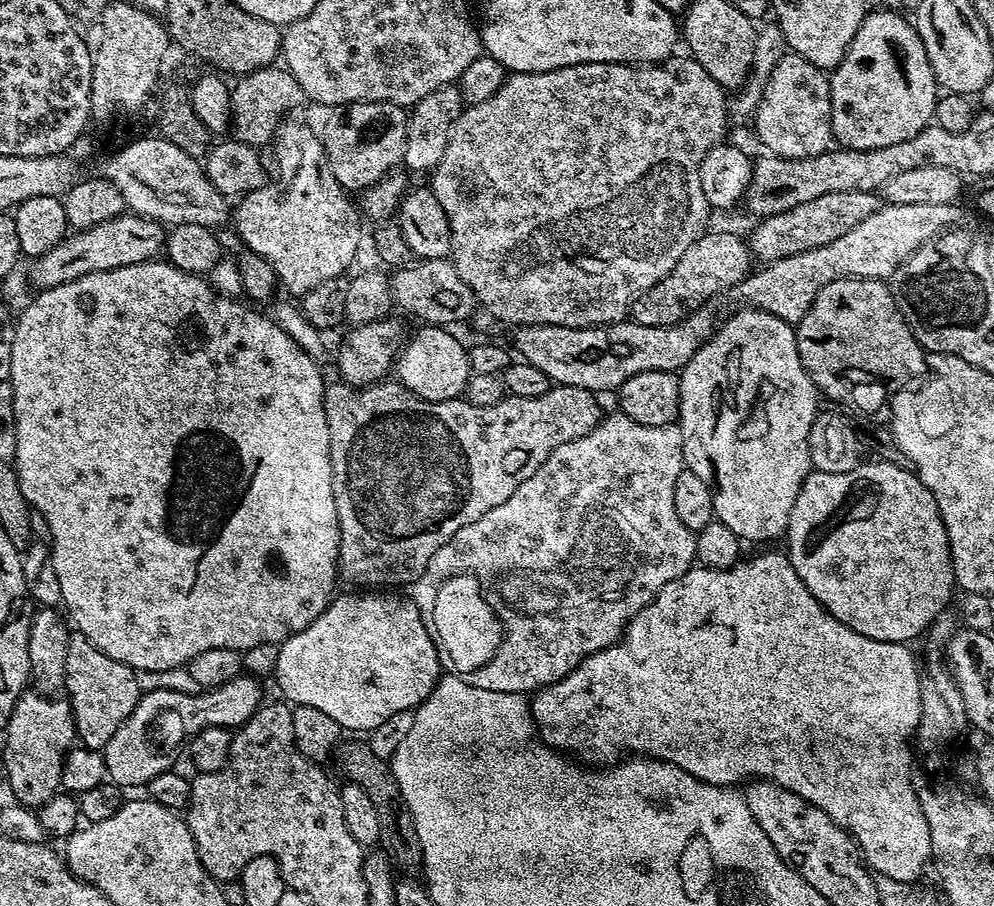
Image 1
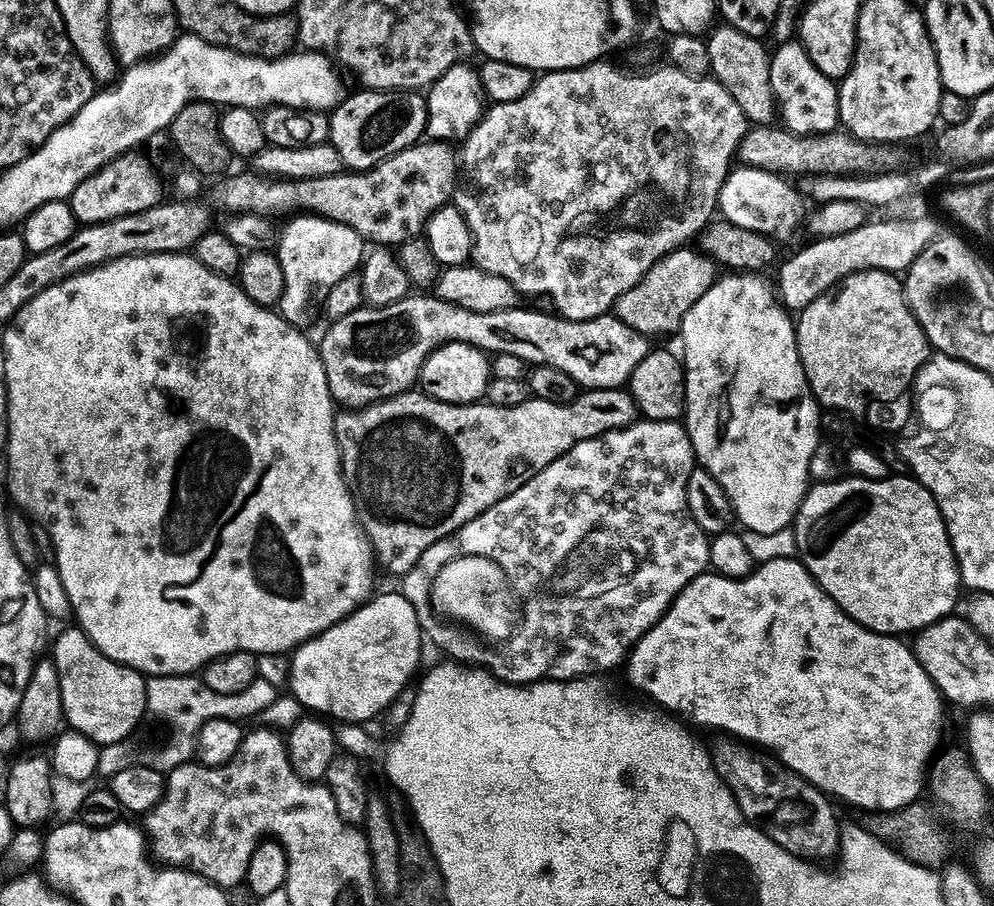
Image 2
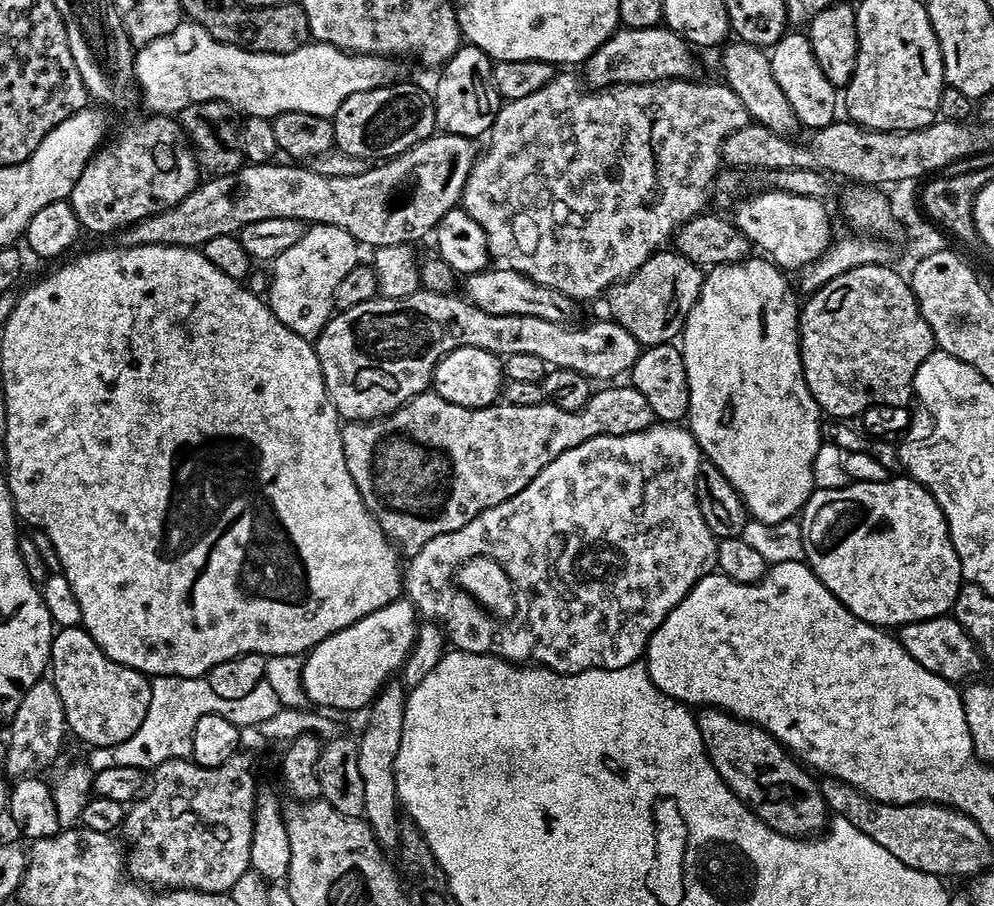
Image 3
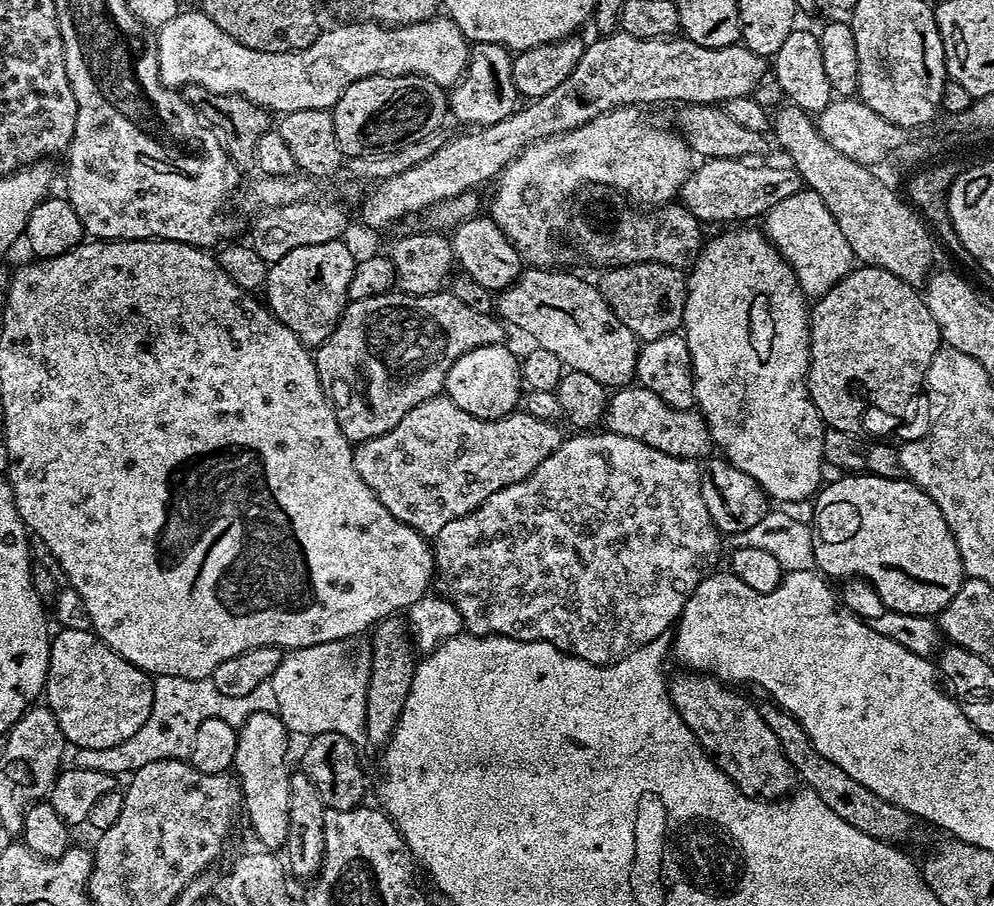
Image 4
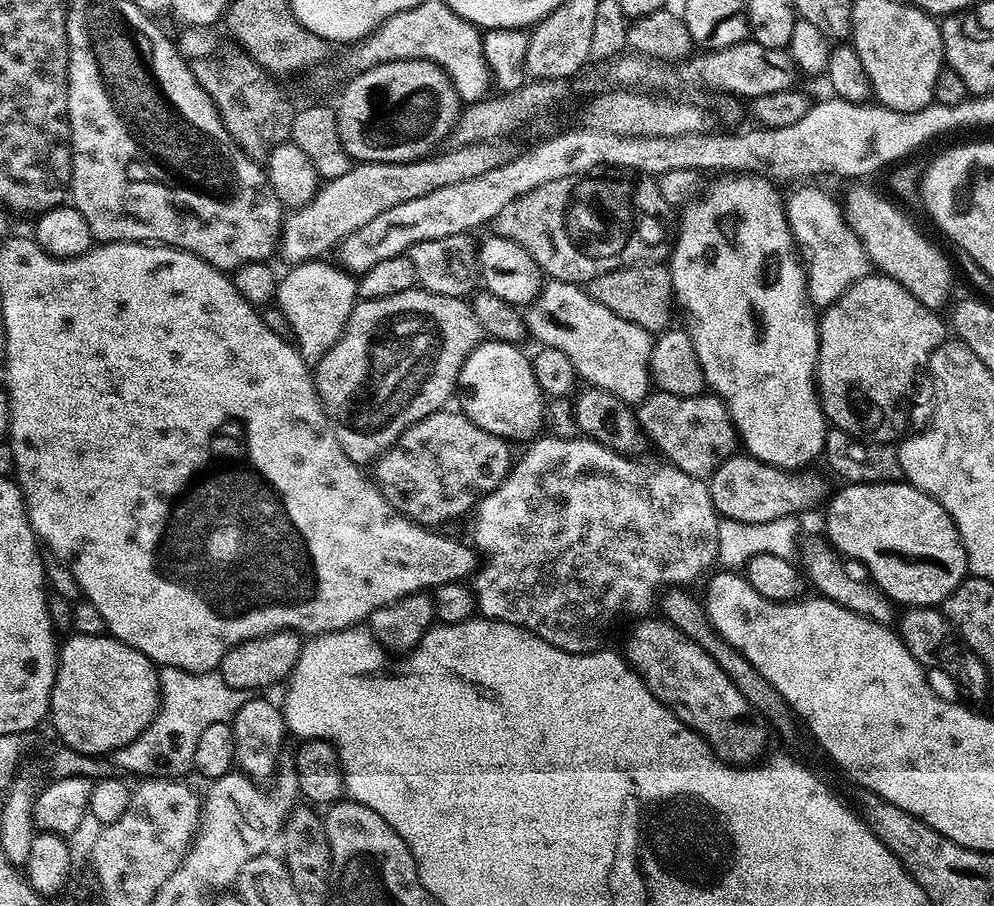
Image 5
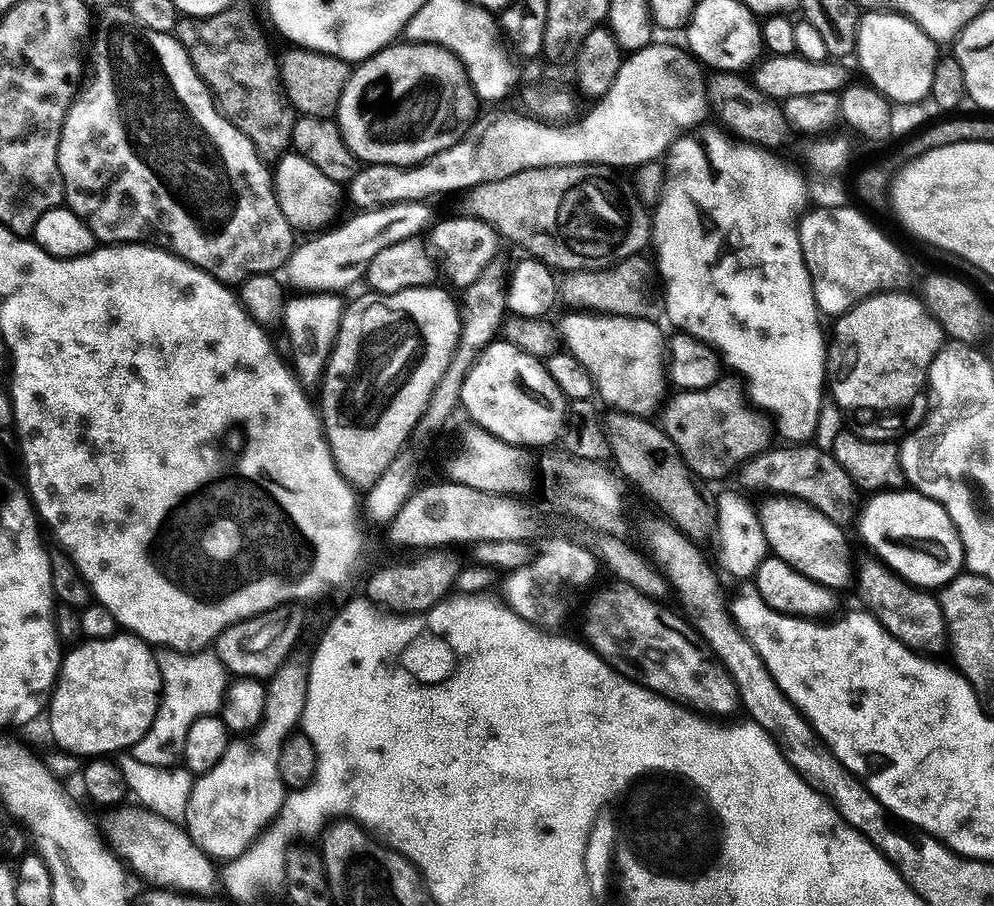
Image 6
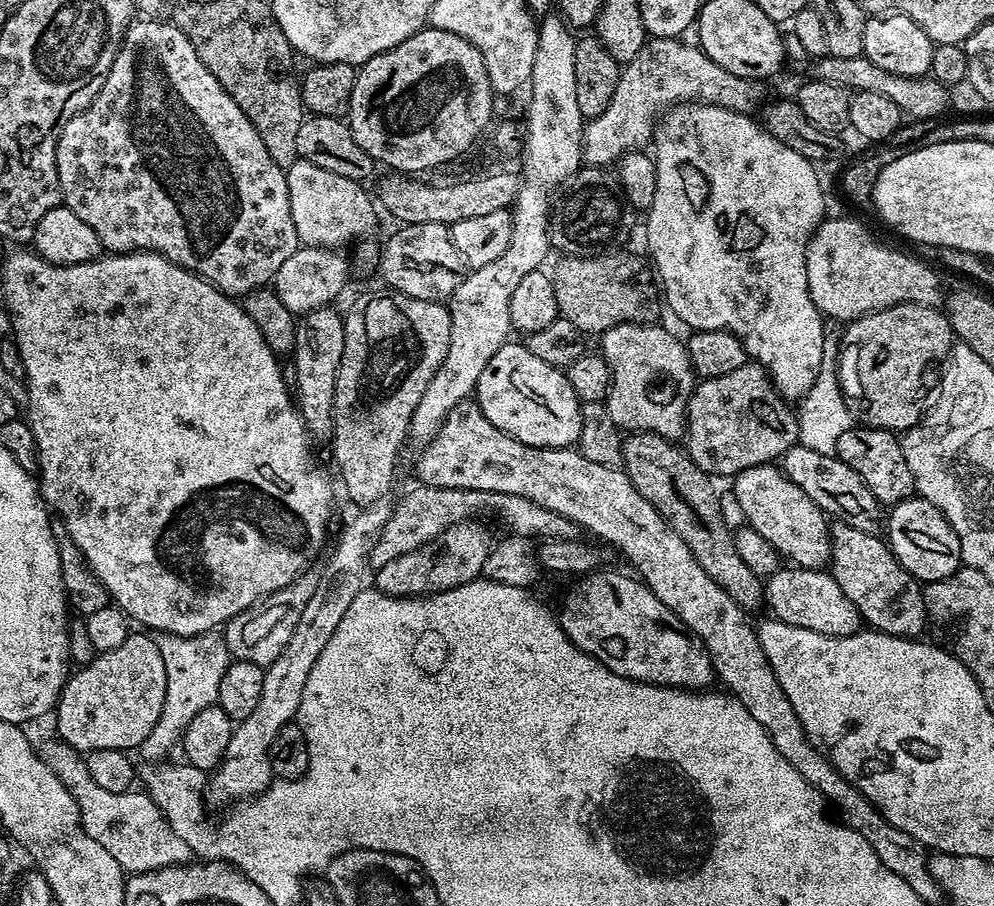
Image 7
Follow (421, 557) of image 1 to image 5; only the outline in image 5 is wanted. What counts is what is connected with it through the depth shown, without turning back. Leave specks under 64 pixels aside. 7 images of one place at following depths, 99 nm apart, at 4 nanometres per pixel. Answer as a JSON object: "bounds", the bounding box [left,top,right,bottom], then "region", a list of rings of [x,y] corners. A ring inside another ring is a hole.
{"bounds":[374,390,737,526],"region":[[[652,390],[640,401],[635,414],[645,437],[656,443],[661,452],[659,455],[678,470],[699,480],[707,481],[714,470],[737,451],[736,427],[732,425],[728,407],[715,394],[679,396]],[[459,410],[431,412],[426,418],[411,424],[375,461],[374,483],[388,500],[409,520],[425,526],[440,526],[443,520],[471,513],[477,500],[495,490],[514,463],[513,445],[502,436],[495,436],[478,426]]]}

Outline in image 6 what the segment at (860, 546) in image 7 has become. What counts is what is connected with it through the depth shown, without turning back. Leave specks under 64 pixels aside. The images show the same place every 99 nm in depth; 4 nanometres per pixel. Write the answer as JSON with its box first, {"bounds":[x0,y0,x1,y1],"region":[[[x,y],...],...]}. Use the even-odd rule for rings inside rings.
{"bounds":[858,558,950,658],"region":[[[868,558],[864,565],[858,568],[858,584],[860,580],[860,596],[865,600],[867,611],[876,617],[882,627],[898,642],[906,645],[911,652],[921,653],[929,658],[935,657],[935,652],[949,647],[950,641],[946,635],[944,615],[940,609],[939,599],[931,591],[915,588],[912,584],[897,576],[875,558]]]}

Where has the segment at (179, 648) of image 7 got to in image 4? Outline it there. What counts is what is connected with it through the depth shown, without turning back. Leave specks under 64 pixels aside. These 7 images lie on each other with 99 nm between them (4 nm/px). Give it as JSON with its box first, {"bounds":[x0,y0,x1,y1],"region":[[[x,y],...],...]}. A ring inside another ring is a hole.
{"bounds":[75,676,278,774],"region":[[[157,676],[152,681],[152,709],[150,718],[142,722],[142,730],[134,734],[134,738],[126,738],[118,746],[109,748],[77,748],[75,767],[102,770],[113,774],[131,774],[142,766],[150,766],[150,762],[159,760],[188,760],[190,750],[194,746],[194,733],[206,718],[222,718],[222,722],[230,722],[236,729],[244,725],[250,714],[274,712],[278,710],[278,697],[274,694],[271,682],[250,690],[250,694],[242,694],[242,698],[230,698],[230,694],[222,694],[218,686],[214,686],[211,678],[207,680],[191,680],[181,676]]]}

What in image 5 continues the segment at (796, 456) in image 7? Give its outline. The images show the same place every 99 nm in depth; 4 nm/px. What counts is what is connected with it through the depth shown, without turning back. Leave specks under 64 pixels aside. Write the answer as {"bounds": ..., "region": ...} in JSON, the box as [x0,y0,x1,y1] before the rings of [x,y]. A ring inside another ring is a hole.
{"bounds":[707,454,826,522],"region":[[[734,454],[730,458],[726,458],[726,462],[722,462],[722,466],[718,466],[718,470],[714,470],[714,474],[707,481],[707,486],[717,513],[721,517],[737,519],[738,522],[771,522],[783,516],[791,517],[793,514],[799,514],[798,512],[804,512],[807,508],[814,507],[815,504],[823,505],[826,500],[824,480],[820,476],[815,476],[812,470],[779,468],[747,454]]]}

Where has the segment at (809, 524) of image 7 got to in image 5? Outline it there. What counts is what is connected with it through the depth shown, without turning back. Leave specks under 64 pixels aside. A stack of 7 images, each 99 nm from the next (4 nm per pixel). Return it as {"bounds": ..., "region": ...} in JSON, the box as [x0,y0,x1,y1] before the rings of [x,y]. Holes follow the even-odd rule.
{"bounds":[802,540,898,625],"region":[[[812,540],[808,545],[805,543],[802,548],[802,572],[807,583],[811,587],[813,584],[816,587],[813,589],[825,600],[833,600],[838,606],[862,614],[879,624],[895,625],[898,616],[897,613],[892,613],[893,601],[889,600],[888,595],[877,586],[876,580],[868,573],[868,567],[841,556],[831,544],[820,540]]]}

